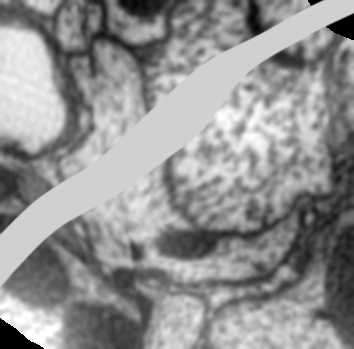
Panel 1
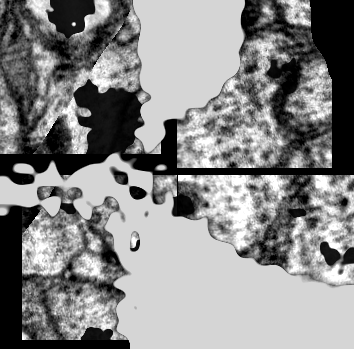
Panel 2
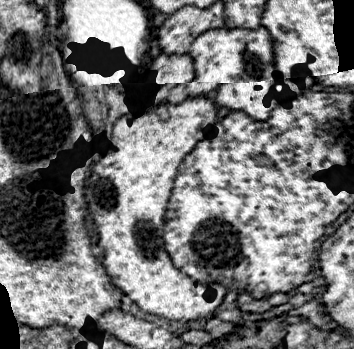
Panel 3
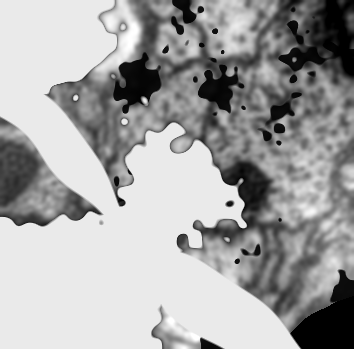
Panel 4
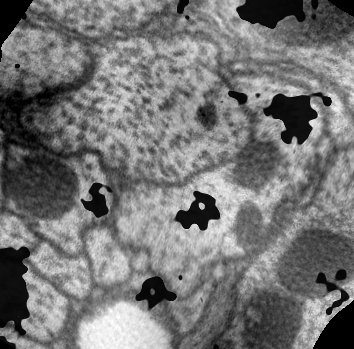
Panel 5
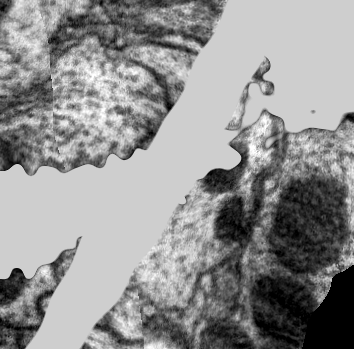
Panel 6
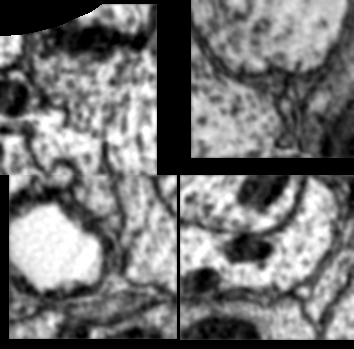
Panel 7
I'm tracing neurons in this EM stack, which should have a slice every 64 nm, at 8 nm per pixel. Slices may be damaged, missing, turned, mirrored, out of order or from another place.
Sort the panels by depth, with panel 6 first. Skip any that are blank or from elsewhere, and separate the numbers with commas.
6, 1, 5, 2, 7, 3, 4

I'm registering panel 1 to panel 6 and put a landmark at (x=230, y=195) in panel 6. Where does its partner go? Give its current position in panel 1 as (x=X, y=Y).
(x=146, y=249)

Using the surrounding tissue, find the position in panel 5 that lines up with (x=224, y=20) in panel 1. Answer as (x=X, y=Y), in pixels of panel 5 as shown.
(x=71, y=112)

